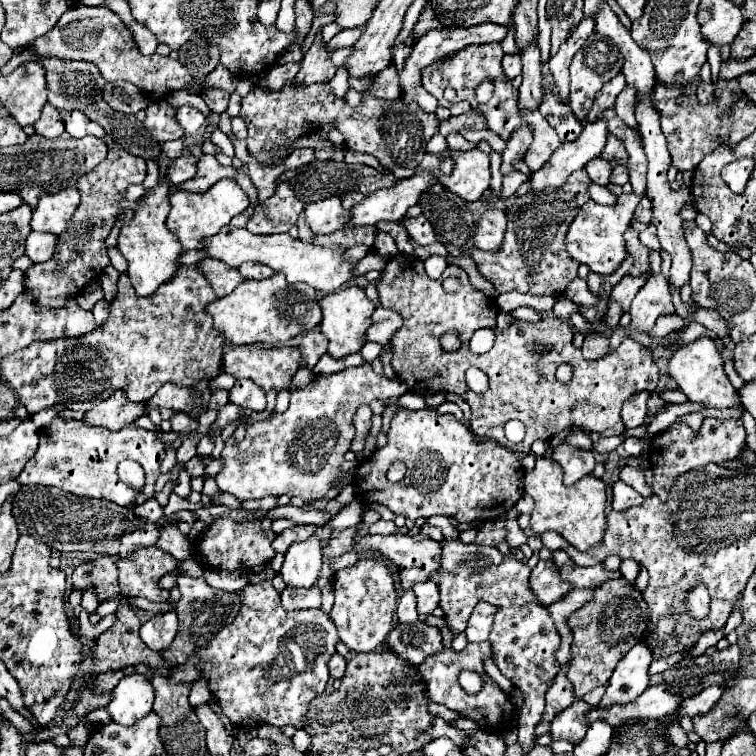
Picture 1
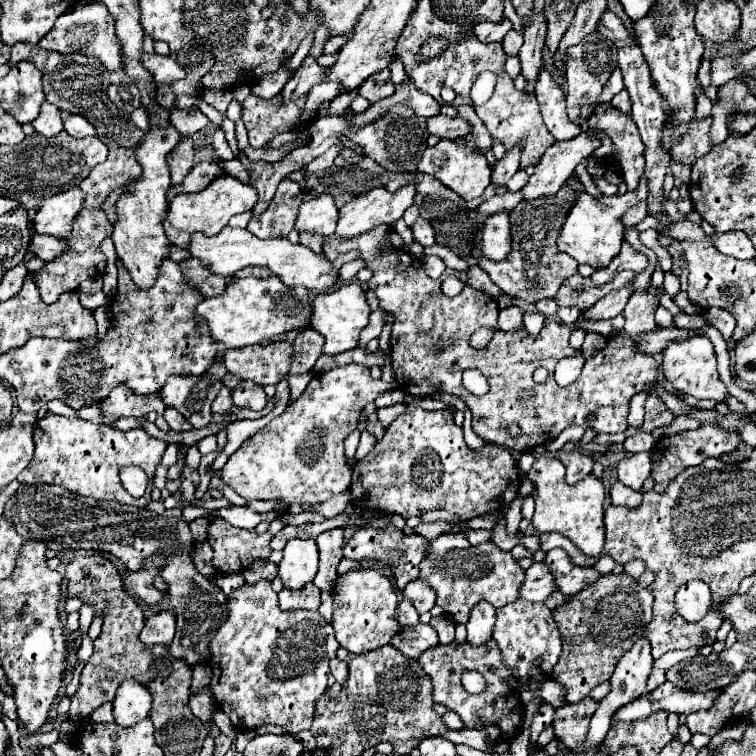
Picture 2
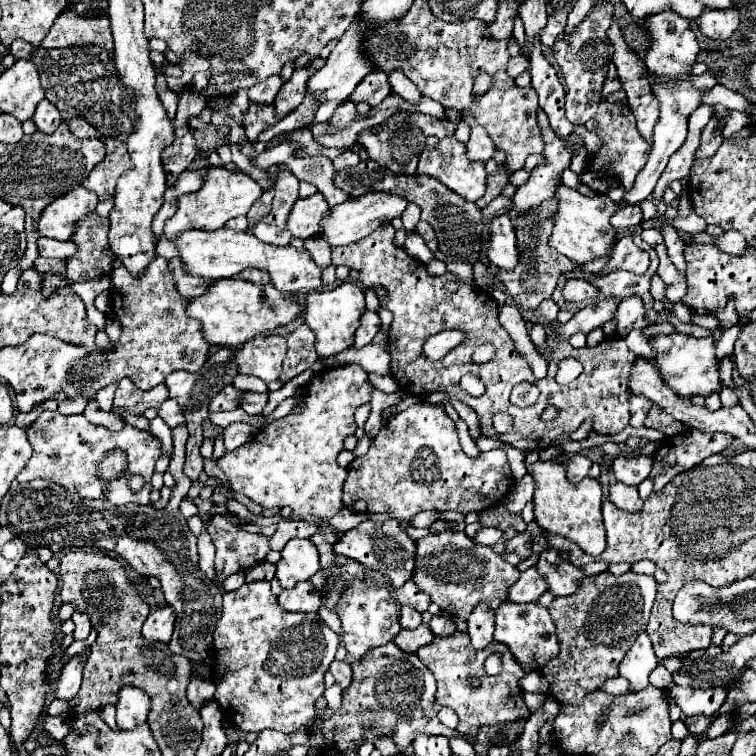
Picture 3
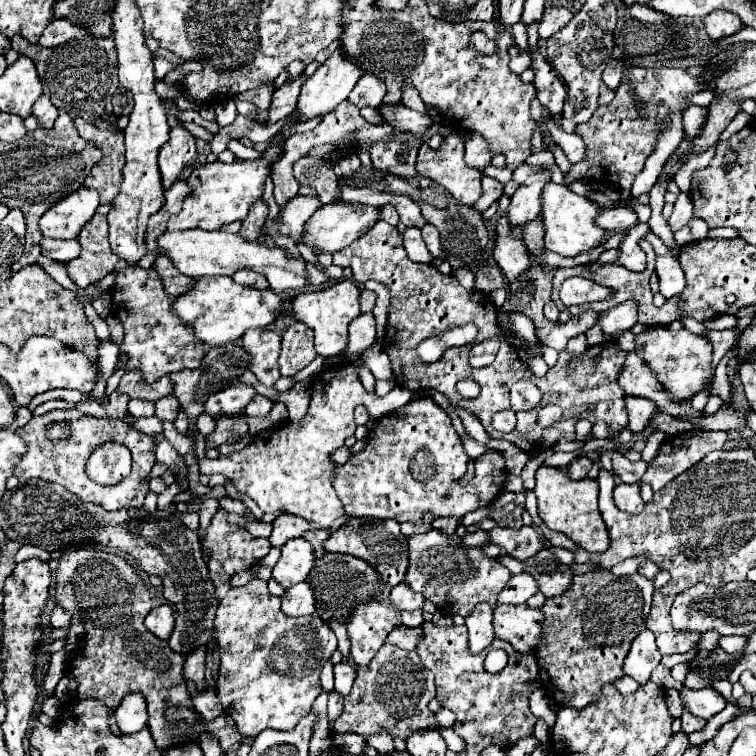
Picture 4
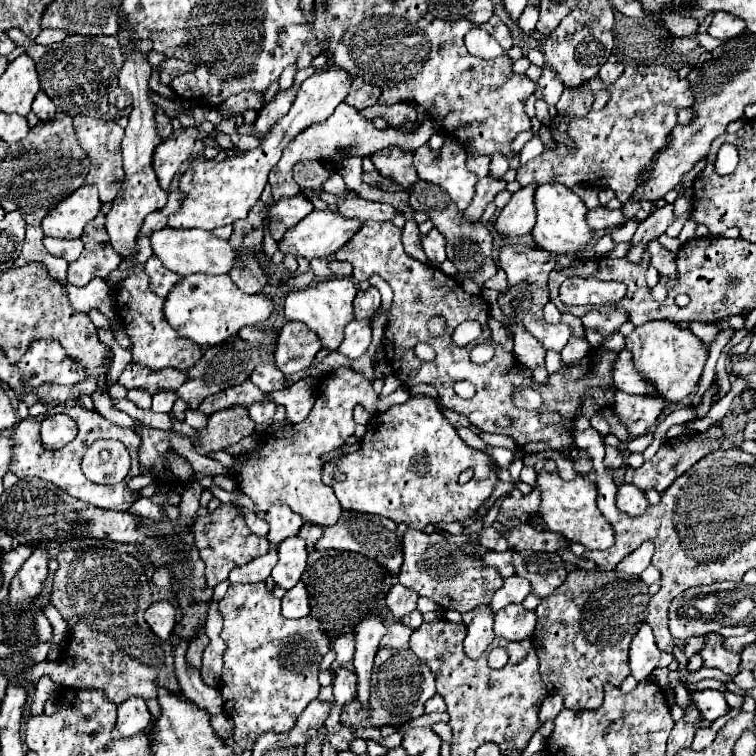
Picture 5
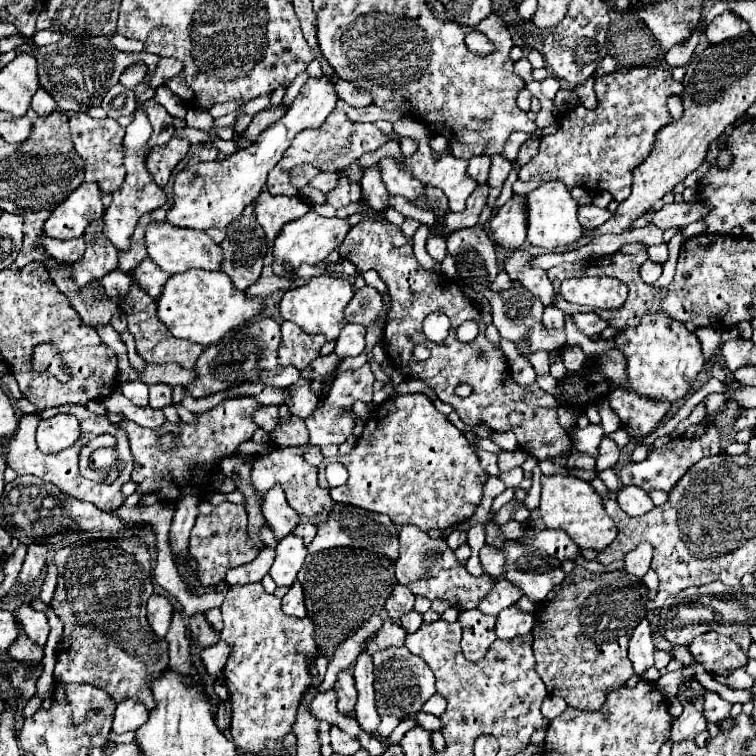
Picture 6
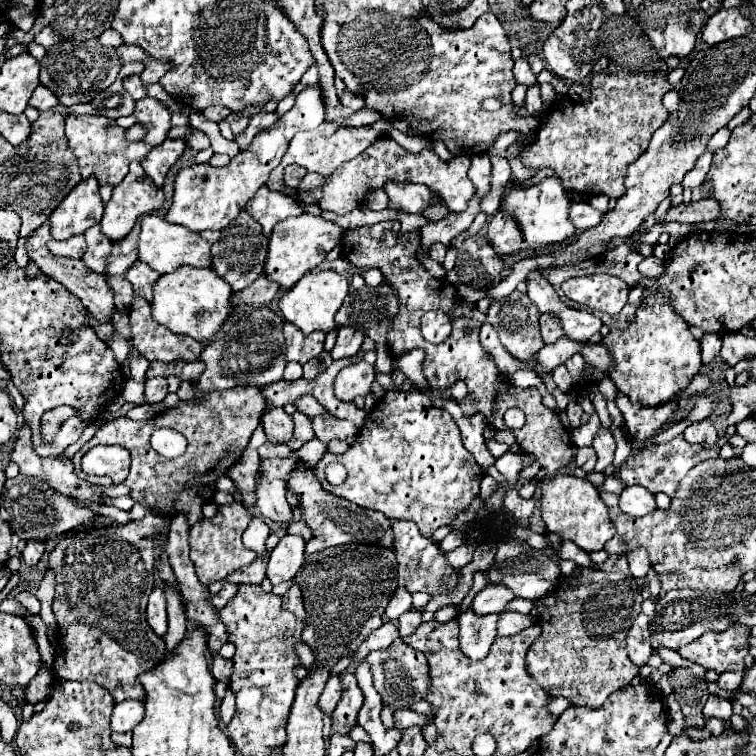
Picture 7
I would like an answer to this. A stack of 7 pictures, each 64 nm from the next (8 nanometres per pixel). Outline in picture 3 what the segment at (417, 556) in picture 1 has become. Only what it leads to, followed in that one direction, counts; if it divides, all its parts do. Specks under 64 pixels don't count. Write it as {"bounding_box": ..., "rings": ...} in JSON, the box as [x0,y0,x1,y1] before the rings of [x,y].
{"bounding_box":[334,520,416,588],"rings":[[[364,520],[354,530],[348,530],[338,536],[338,540],[334,542],[334,554],[354,558],[362,562],[366,568],[380,572],[390,580],[394,588],[400,588],[406,580],[410,580],[414,568],[414,556],[416,556],[414,540],[400,528],[398,520],[384,520],[384,522]]]}

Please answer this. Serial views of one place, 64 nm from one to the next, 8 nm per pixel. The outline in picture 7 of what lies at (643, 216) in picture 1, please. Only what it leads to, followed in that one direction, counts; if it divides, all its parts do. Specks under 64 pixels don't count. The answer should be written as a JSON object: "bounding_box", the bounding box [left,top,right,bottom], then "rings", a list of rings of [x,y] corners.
{"bounding_box":[570,202,602,230],"rings":[[[572,202],[570,204],[570,220],[578,230],[588,230],[588,228],[600,224],[602,212],[594,210],[588,202]]]}

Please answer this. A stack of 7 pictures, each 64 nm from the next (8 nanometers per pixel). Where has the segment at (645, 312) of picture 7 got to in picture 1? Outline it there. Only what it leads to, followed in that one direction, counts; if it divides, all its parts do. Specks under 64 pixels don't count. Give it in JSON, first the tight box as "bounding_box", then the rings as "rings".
{"bounding_box":[668,338,738,408],"rings":[[[698,338],[682,348],[678,348],[672,358],[668,360],[668,376],[676,380],[678,388],[692,400],[692,402],[702,402],[706,406],[716,406],[716,408],[726,408],[726,406],[738,406],[738,392],[730,384],[724,368],[722,368],[722,358],[716,352],[716,346],[710,338]]]}

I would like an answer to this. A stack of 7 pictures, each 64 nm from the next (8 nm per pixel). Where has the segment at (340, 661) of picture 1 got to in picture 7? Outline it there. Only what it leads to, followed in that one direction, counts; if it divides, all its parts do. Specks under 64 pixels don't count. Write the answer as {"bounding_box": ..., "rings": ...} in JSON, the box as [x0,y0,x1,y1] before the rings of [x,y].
{"bounding_box":[332,672,364,734],"rings":[[[342,672],[342,698],[332,714],[332,734],[350,734],[350,730],[356,726],[356,716],[364,704],[364,694],[358,686],[358,680],[352,672]]]}

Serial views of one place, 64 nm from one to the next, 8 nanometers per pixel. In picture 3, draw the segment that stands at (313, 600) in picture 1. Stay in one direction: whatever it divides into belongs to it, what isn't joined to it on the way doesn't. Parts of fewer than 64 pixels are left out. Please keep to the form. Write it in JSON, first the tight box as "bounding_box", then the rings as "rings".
{"bounding_box":[278,582,320,612],"rings":[[[300,582],[290,590],[282,590],[278,596],[280,608],[286,612],[318,612],[320,592],[310,582]]]}

